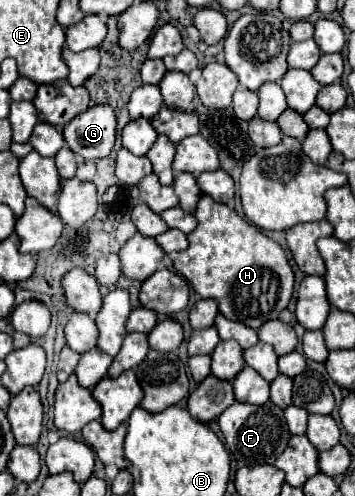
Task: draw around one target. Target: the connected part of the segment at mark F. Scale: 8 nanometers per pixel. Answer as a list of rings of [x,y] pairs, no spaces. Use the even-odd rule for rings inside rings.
[[[234,402],[230,408],[226,408],[220,414],[218,426],[220,426],[222,434],[224,434],[228,452],[236,460],[240,460],[240,462],[244,462],[248,466],[250,464],[272,464],[280,456],[280,452],[286,448],[286,444],[290,440],[290,432],[286,428],[284,412],[272,402],[266,402],[262,406]]]

